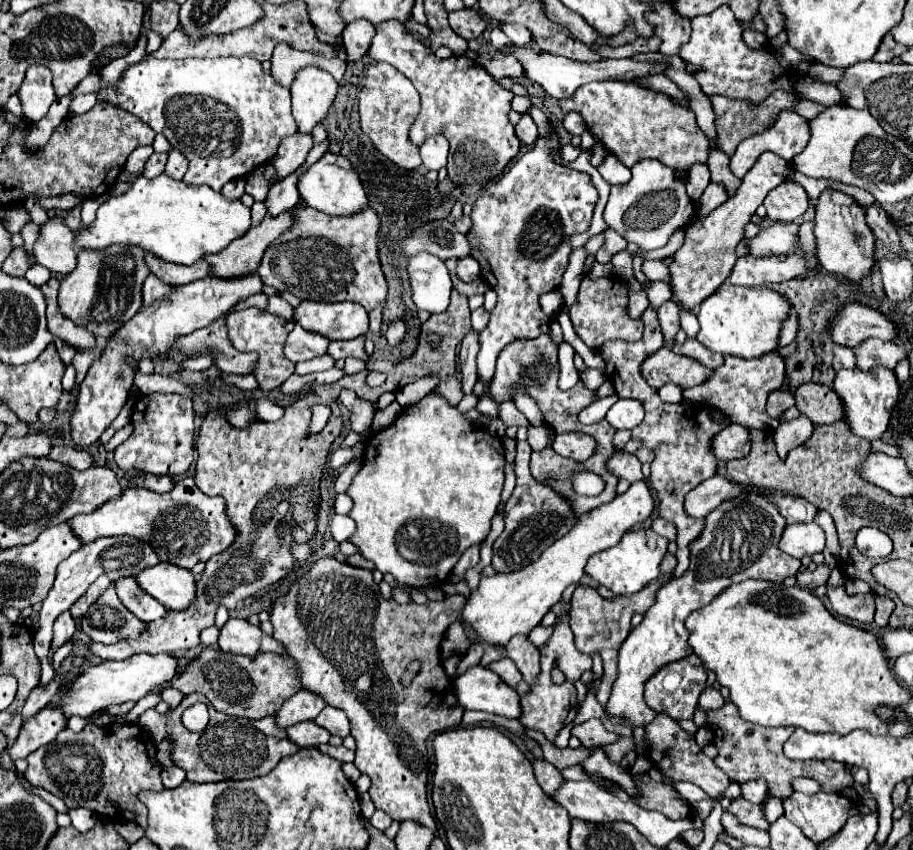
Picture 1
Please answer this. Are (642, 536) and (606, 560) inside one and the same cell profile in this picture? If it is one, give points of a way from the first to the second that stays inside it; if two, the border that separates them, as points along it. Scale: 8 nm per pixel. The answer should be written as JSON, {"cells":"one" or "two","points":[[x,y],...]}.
{"cells":"one","points":[[621,554]]}

